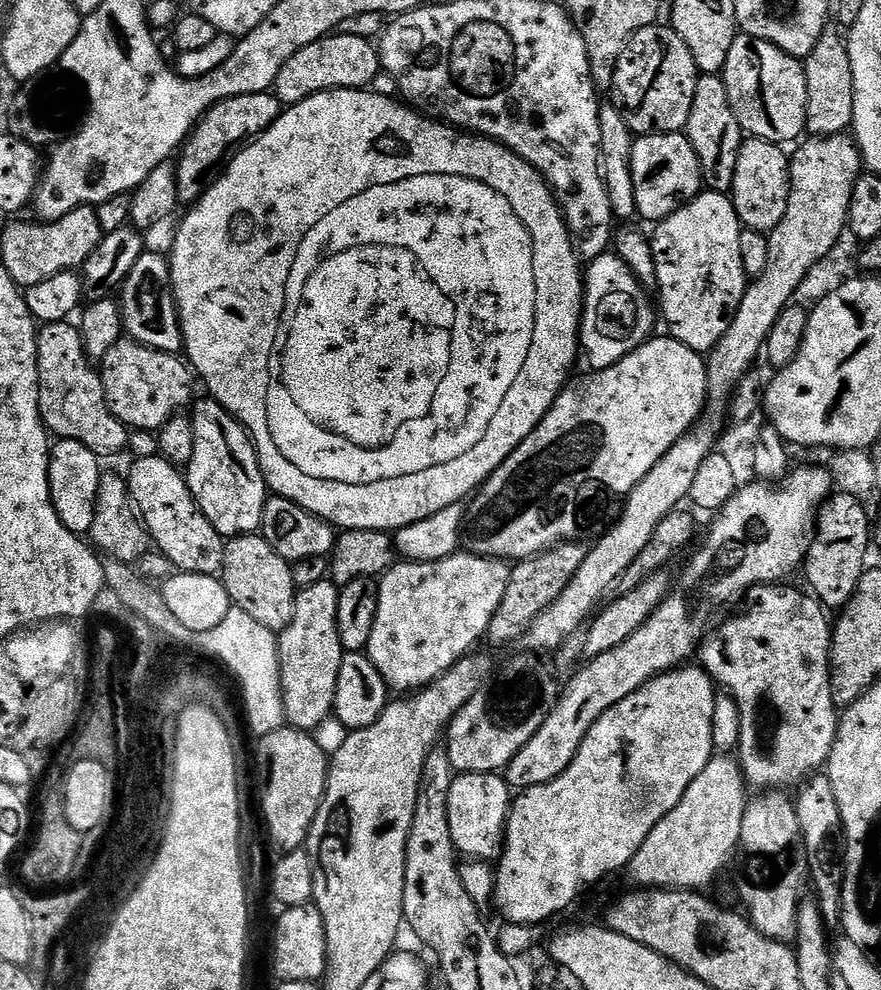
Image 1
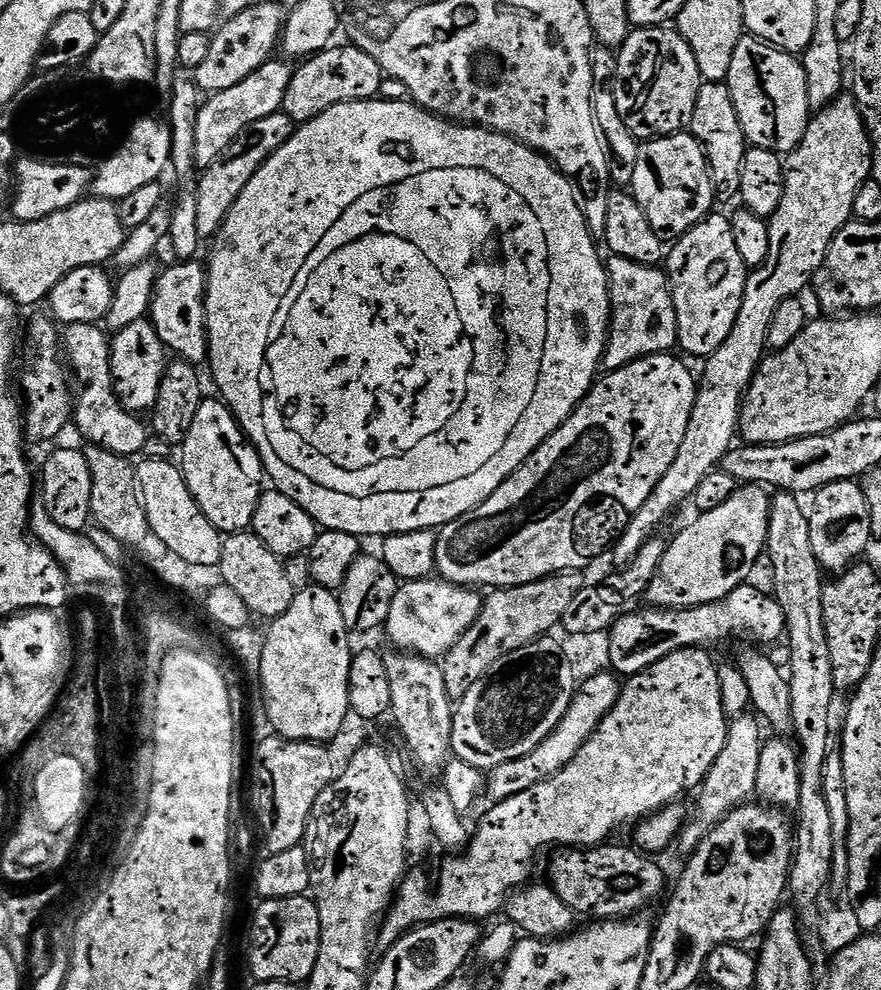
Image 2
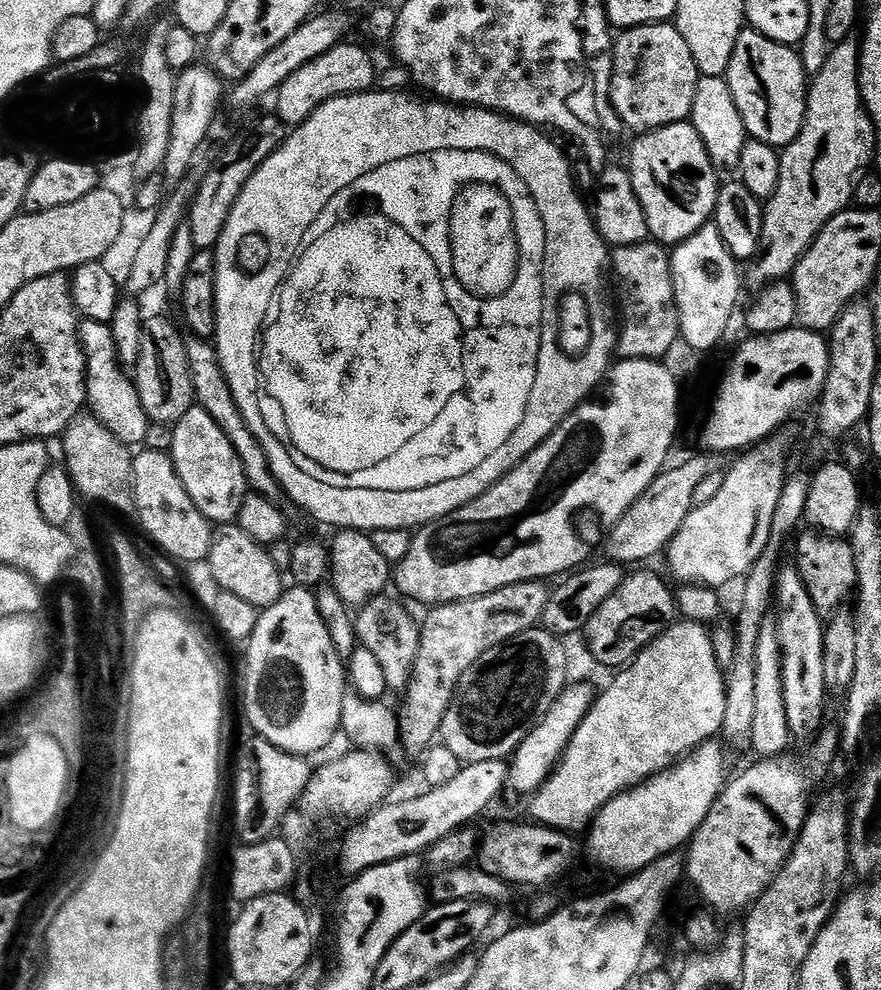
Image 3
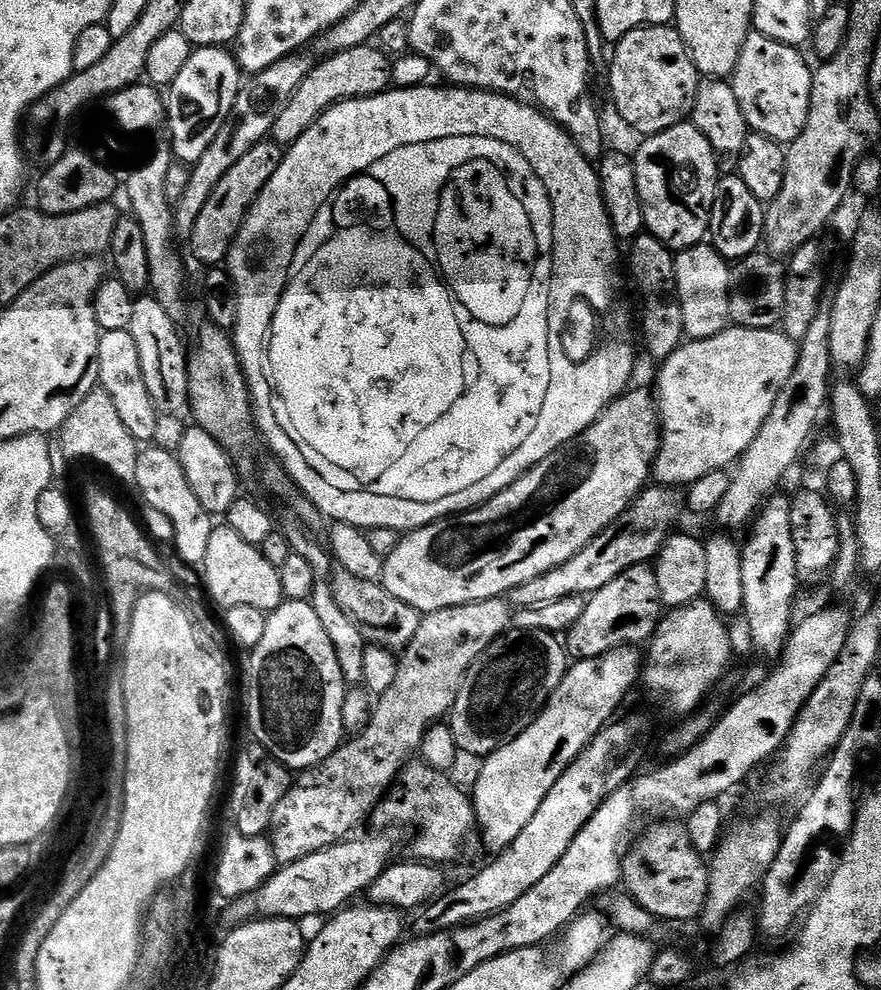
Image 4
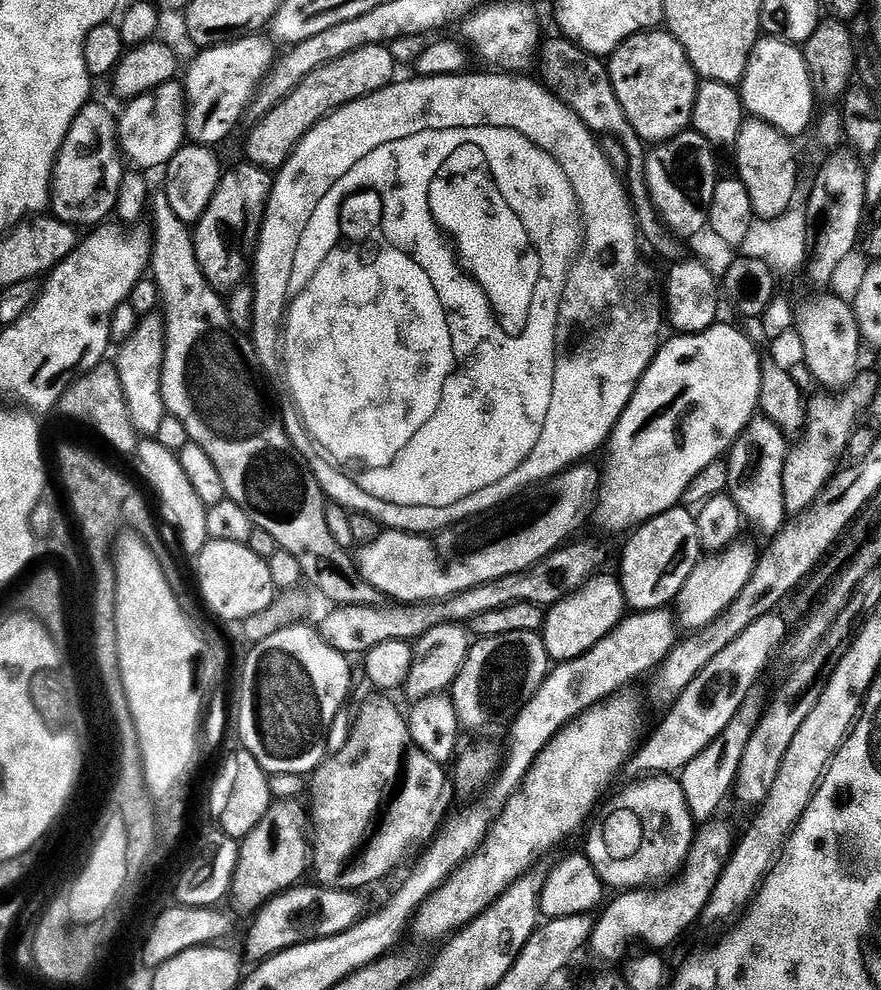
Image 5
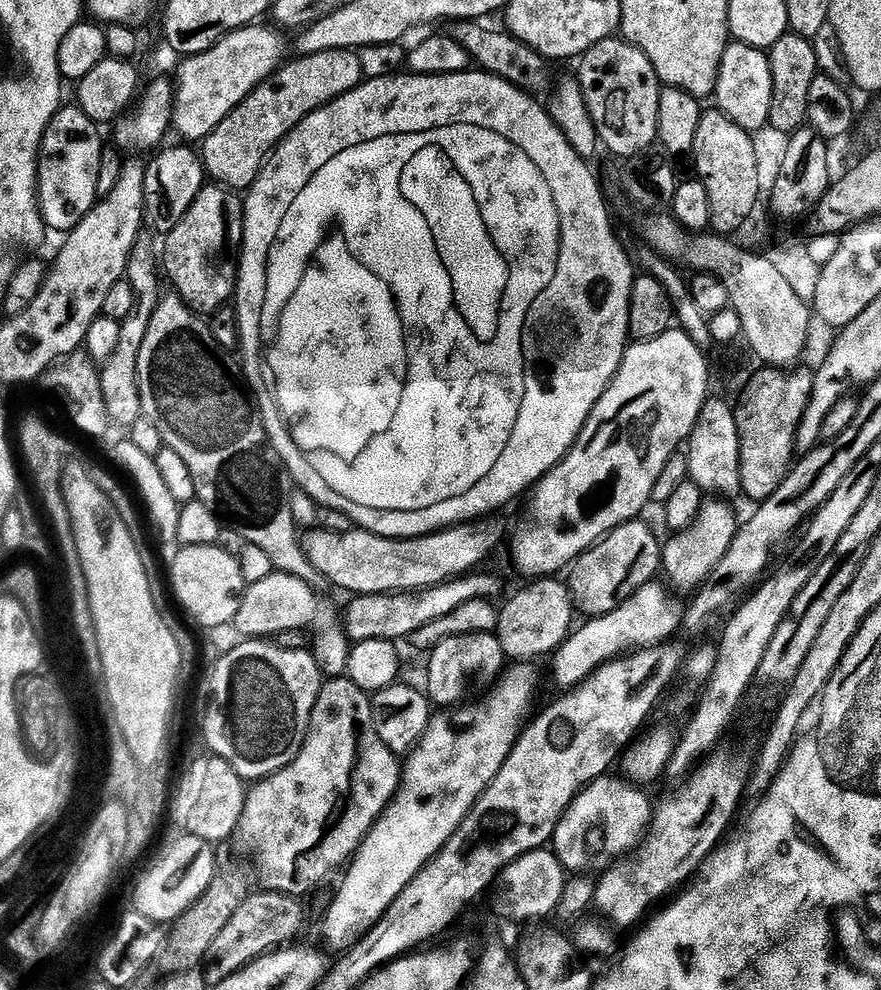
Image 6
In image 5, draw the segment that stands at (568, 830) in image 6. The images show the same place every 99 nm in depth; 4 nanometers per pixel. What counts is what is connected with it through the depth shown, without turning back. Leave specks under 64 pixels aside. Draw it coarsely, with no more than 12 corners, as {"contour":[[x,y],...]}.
{"contour":[[679,779],[605,799],[586,855],[608,890],[684,871],[694,821]]}

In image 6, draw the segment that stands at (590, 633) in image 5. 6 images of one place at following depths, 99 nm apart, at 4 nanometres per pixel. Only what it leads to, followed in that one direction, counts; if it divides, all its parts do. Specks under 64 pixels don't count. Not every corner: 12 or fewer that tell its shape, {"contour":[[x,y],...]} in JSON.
{"contour":[[537,579],[499,615],[521,657],[555,653],[574,632],[573,589]]}

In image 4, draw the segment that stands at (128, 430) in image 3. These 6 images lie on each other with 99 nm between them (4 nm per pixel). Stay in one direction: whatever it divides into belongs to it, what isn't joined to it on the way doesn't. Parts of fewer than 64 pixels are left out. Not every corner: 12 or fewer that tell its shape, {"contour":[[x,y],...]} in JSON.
{"contour":[[129,329],[101,335],[94,368],[136,441],[159,415]]}

